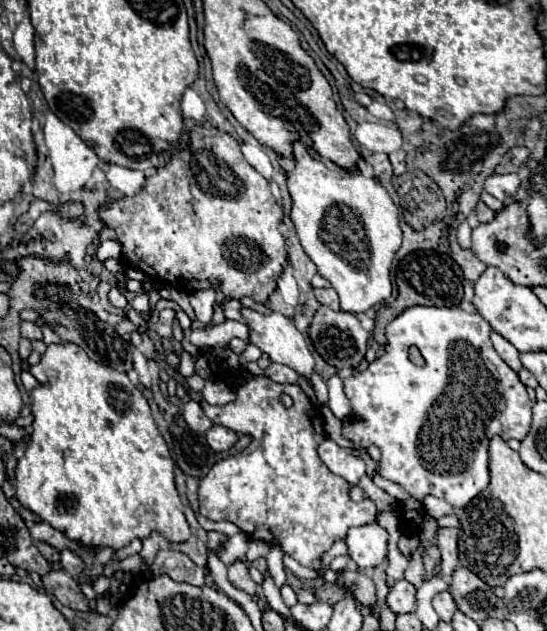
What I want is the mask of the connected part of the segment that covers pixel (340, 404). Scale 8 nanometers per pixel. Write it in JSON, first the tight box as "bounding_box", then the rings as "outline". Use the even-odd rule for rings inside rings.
{"bounding_box":[327,374,353,422],"outline":[[[335,374],[327,380],[329,386],[329,408],[333,410],[333,414],[343,420],[343,422],[353,422],[353,410],[351,404],[347,402],[347,396],[343,392],[343,380]]]}

